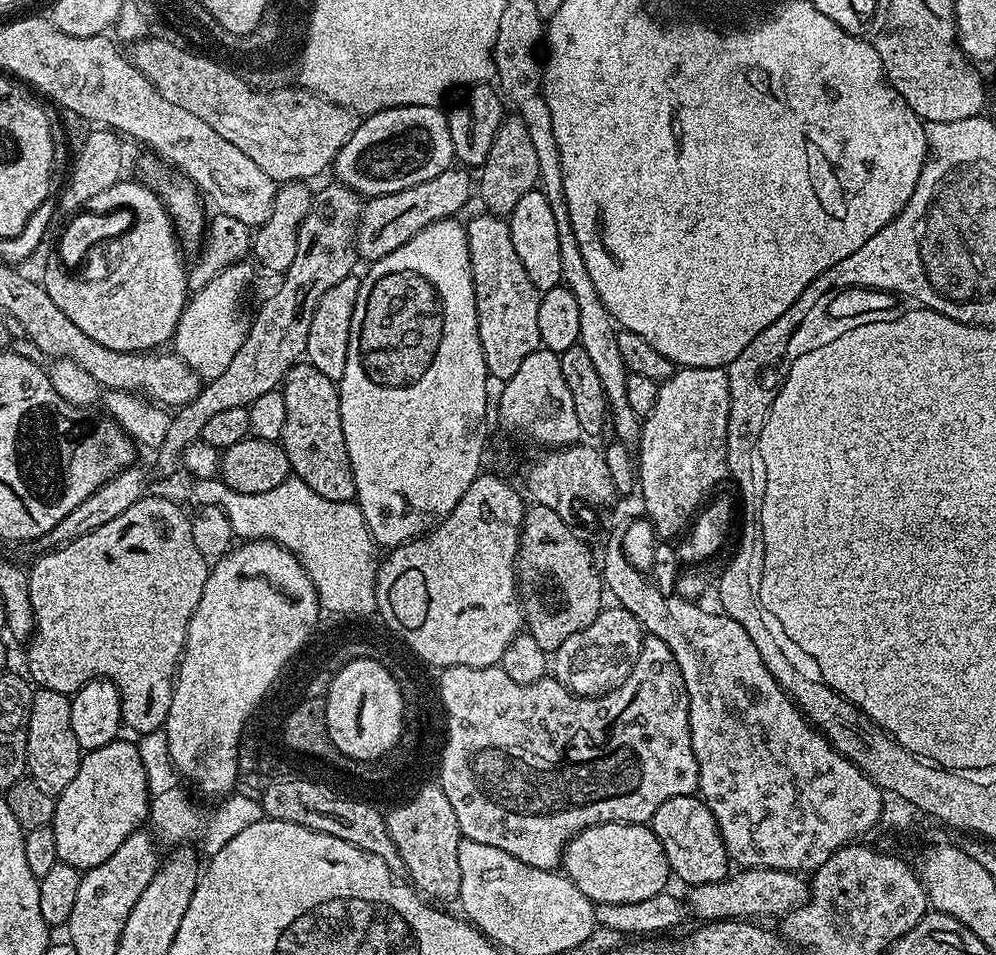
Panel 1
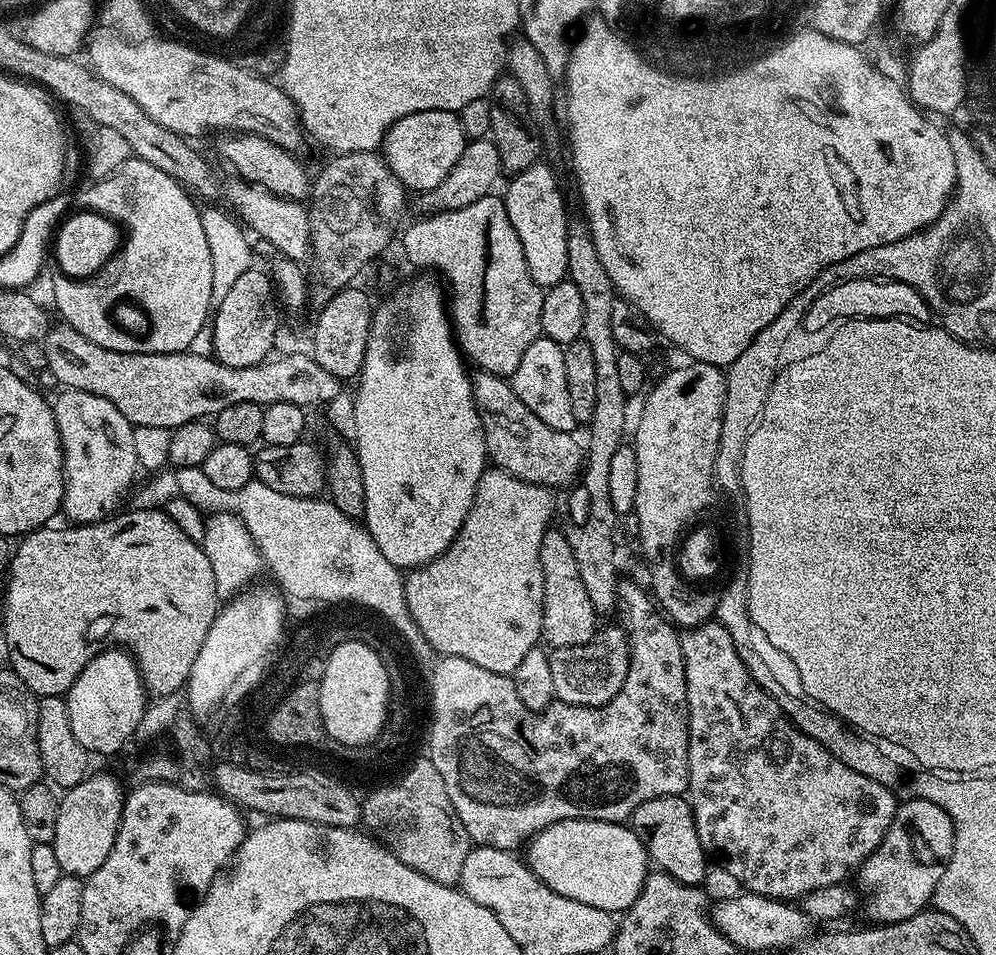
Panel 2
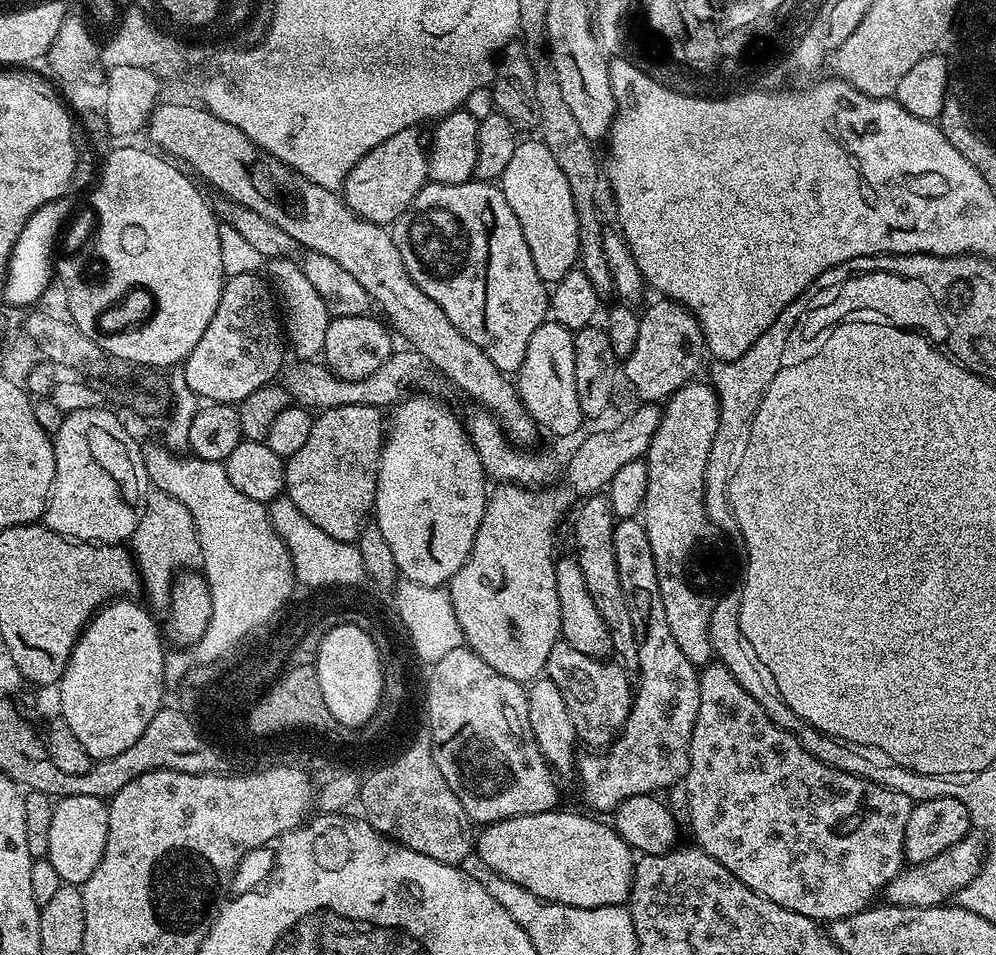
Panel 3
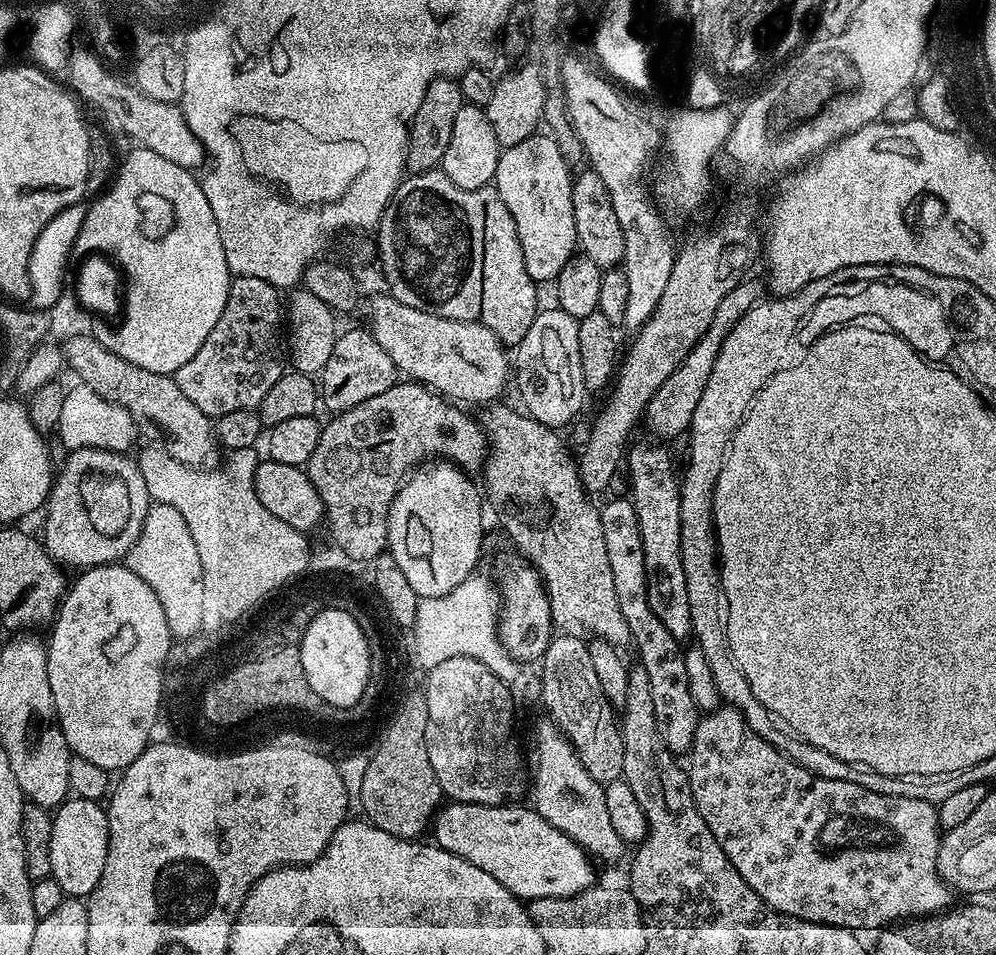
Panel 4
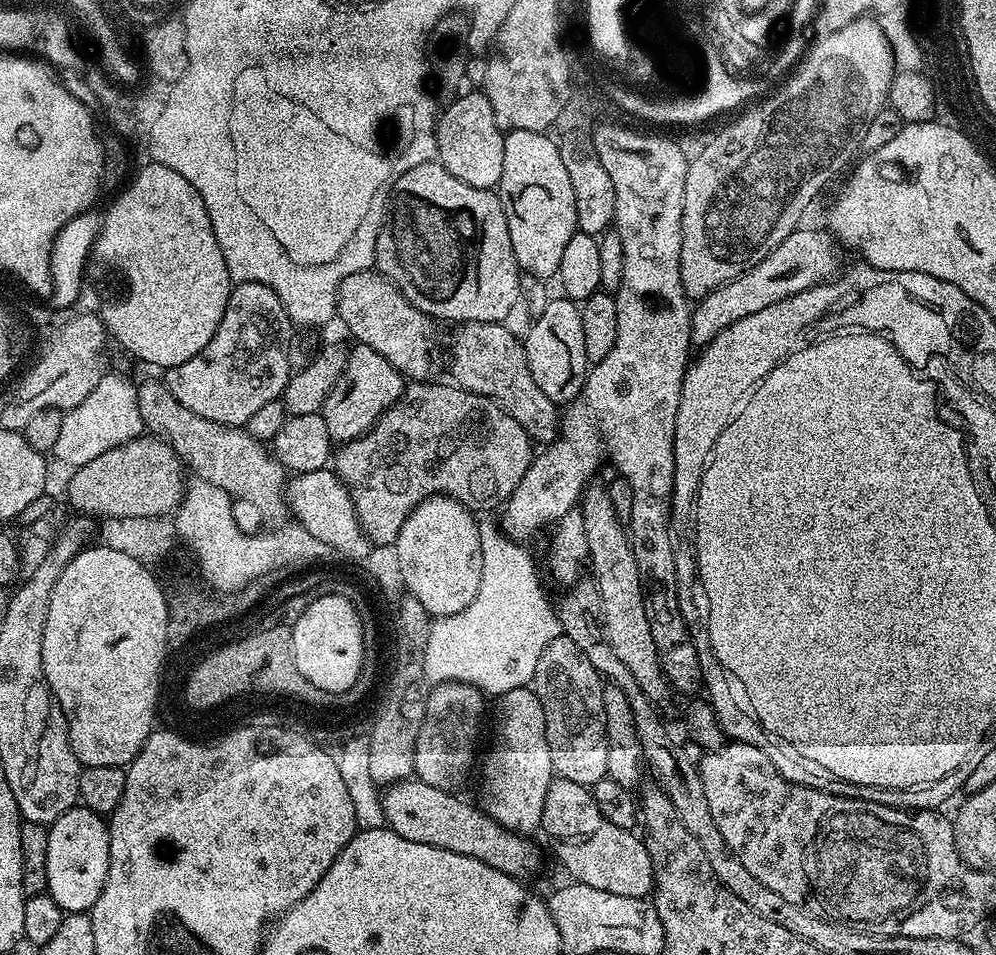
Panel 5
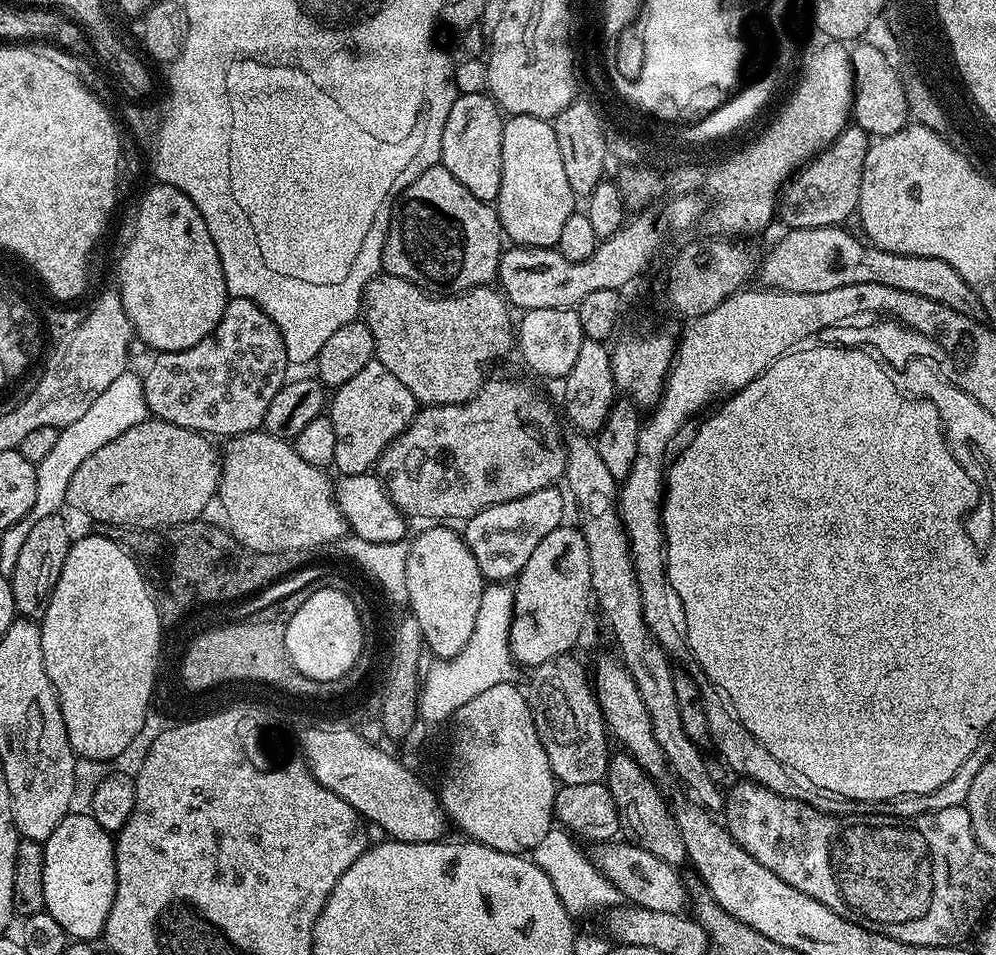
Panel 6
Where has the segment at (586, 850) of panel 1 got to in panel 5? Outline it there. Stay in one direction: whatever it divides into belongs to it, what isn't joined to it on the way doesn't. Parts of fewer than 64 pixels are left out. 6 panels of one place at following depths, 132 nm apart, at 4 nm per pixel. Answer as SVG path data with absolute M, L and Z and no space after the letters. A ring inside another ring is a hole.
M409 778L398 780L387 785L382 792L382 801L385 810L387 827L398 833L410 842L422 842L426 846L438 846L442 850L454 850L454 854L466 854L470 858L478 858L478 862L486 862L486 866L494 866L494 870L502 870L502 874L510 874L516 880L527 881L527 876L532 876L540 868L540 852L536 844L527 835L512 832L503 828L494 818L490 818L483 807L467 804L459 800L459 795L438 790L434 786L426 786L426 782Z

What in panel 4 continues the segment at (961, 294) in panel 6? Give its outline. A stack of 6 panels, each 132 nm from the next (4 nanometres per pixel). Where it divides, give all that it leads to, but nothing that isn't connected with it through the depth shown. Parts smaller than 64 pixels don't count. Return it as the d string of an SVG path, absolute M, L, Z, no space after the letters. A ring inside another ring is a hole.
M745 278L738 286L734 286L734 290L730 290L730 294L726 294L726 298L722 298L722 302L718 302L718 310L714 310L714 319L710 321L710 330L706 330L706 334L702 334L702 338L694 342L694 350L690 350L690 354L682 358L682 366L678 366L678 370L674 370L674 374L670 374L670 378L666 378L662 386L658 386L654 398L650 398L642 424L656 435L653 437L669 442L675 436L683 437L691 429L694 410L702 399L702 390L706 390L706 382L710 382L710 373L714 371L714 362L718 362L718 350L722 350L726 334L734 330L737 322L758 303L765 292L765 285L761 281L759 284L756 280Z

